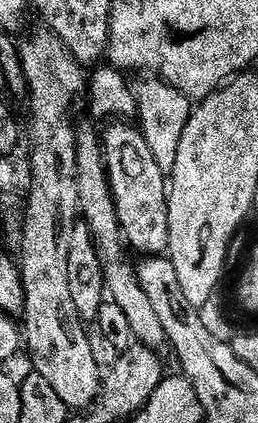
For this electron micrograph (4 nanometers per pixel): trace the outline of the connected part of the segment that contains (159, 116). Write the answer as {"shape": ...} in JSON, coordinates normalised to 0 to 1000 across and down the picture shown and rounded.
{"shape":[[[399,156],[384,163],[391,165],[349,182],[337,208],[337,232],[345,222],[364,274],[407,279],[453,270],[508,270],[519,265],[527,246],[539,274],[539,291],[531,293],[554,326],[570,331],[574,355],[601,369],[620,404],[655,416],[678,397],[694,338],[748,262],[744,234],[702,222],[671,203],[655,203],[601,184],[554,189],[562,194],[535,203],[519,227],[496,194],[484,189],[488,177],[473,168],[442,165],[426,156]]]}

